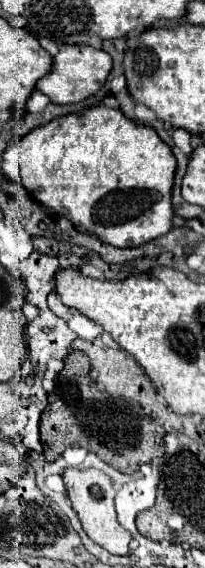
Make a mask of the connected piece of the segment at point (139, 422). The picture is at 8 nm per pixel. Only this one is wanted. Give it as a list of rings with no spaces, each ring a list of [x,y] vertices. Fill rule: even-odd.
[[[71,351],[65,357],[65,367],[59,373],[55,389],[49,393],[49,403],[41,417],[41,441],[45,445],[45,459],[55,461],[67,447],[85,447],[101,457],[105,463],[133,473],[143,463],[151,463],[165,453],[163,425],[147,415],[139,403],[123,401],[123,421],[119,421],[119,399],[99,391],[89,377],[89,357],[81,351]]]

